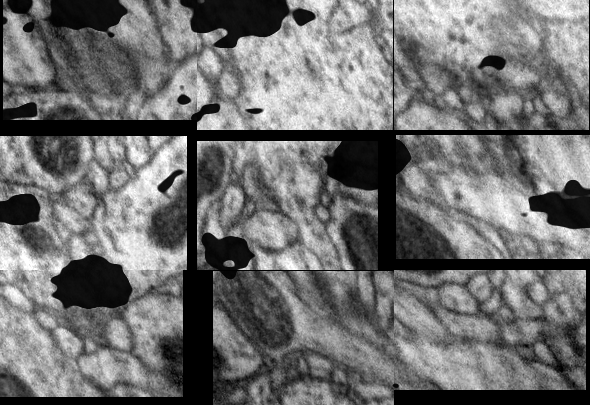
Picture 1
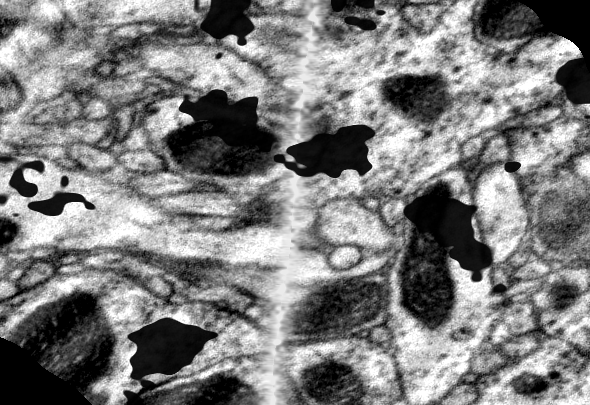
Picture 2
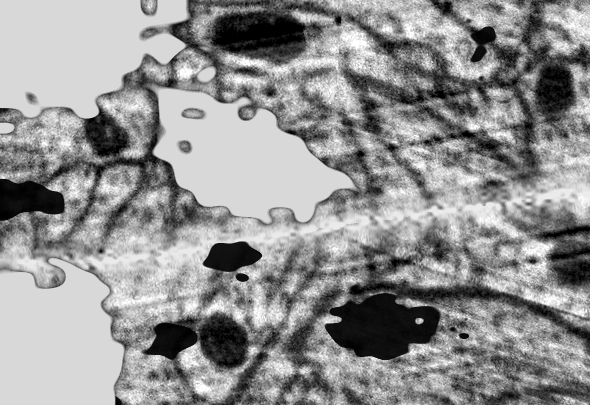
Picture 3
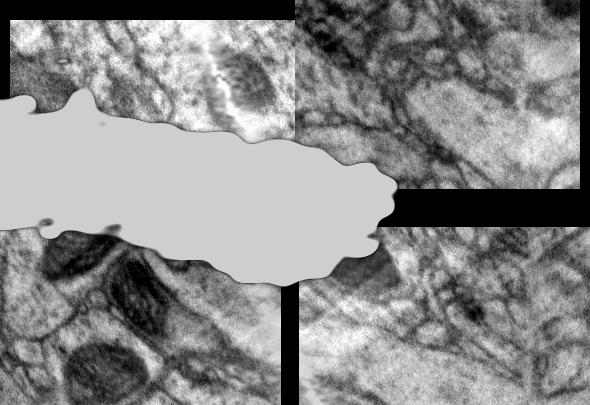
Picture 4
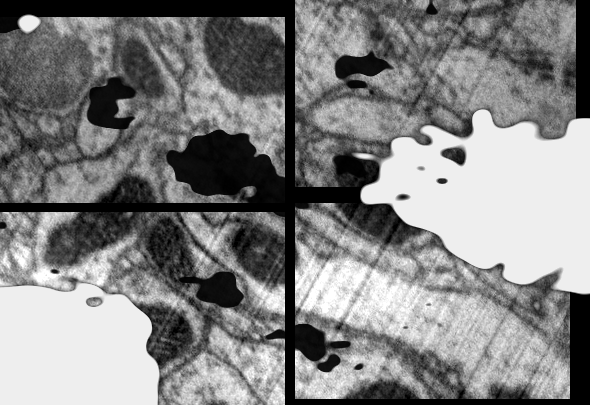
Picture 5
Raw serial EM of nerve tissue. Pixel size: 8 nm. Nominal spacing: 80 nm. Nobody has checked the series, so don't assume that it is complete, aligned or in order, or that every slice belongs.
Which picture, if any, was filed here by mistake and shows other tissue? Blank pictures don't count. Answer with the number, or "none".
3

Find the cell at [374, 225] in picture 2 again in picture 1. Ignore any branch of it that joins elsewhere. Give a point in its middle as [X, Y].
[274, 231]

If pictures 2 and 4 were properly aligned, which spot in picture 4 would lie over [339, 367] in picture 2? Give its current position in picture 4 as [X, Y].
[118, 355]

